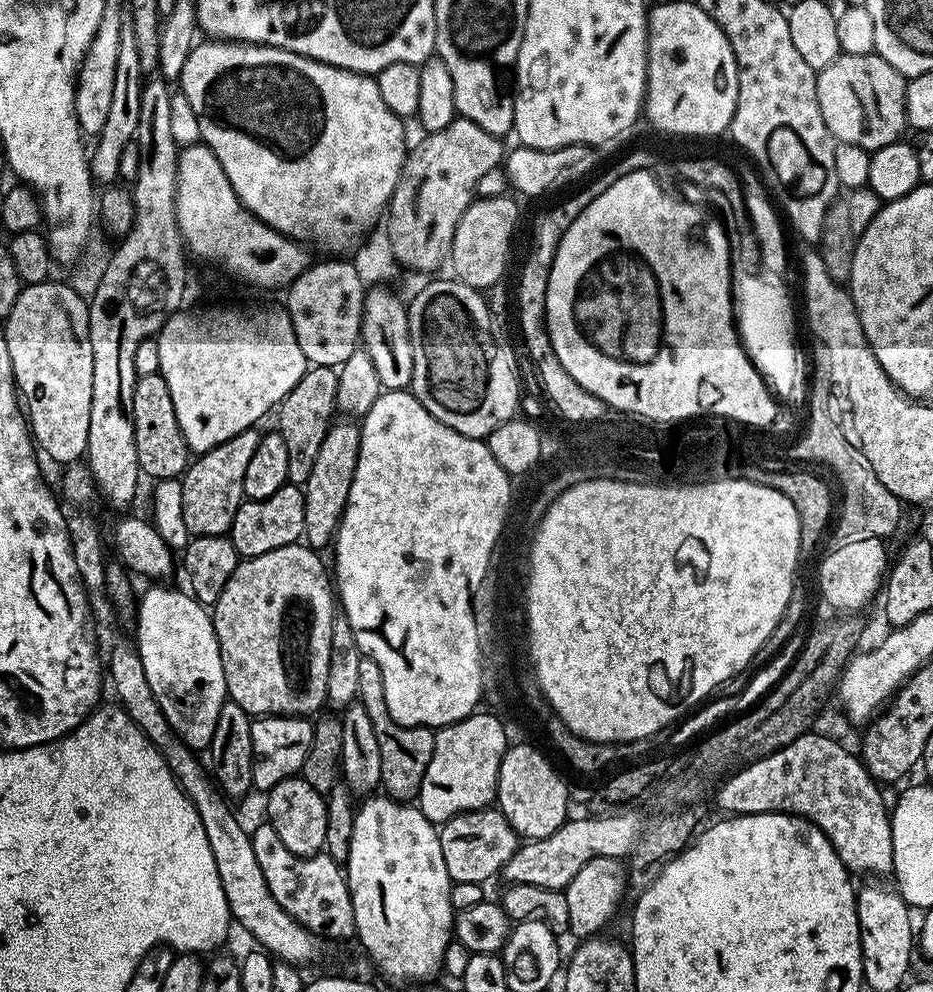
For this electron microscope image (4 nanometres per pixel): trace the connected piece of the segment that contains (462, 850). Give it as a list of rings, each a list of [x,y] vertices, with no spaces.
[[[489,806],[473,812],[463,812],[439,825],[442,859],[453,884],[474,882],[484,884],[491,876],[499,877],[506,862],[510,862],[518,847],[518,837],[499,807]]]

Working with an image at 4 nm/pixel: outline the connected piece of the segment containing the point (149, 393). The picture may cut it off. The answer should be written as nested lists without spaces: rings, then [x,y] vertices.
[[[160,375],[137,376],[134,386],[134,446],[138,450],[138,466],[145,477],[153,476],[153,481],[183,477],[190,463],[188,443],[178,426],[174,414],[174,402],[170,398],[170,386]]]

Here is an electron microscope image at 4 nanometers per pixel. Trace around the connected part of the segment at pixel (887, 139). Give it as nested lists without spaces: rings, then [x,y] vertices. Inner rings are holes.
[[[875,52],[866,54],[841,54],[830,62],[830,66],[819,69],[816,77],[816,93],[818,106],[822,110],[822,118],[826,122],[828,132],[837,142],[850,142],[850,146],[862,146],[868,152],[877,152],[882,146],[890,146],[905,134],[908,124],[906,114],[906,90],[908,80],[890,62],[877,56]]]

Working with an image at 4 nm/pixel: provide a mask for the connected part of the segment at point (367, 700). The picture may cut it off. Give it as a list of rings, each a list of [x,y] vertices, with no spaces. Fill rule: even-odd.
[[[365,655],[358,669],[358,702],[366,706],[366,714],[370,714],[370,722],[374,726],[374,734],[378,734],[378,750],[382,754],[380,782],[383,791],[394,800],[415,801],[420,794],[426,766],[430,766],[430,758],[434,754],[436,732],[431,728],[402,726],[394,722],[394,718],[390,718],[390,710],[386,710],[386,690],[382,686],[382,670],[378,670],[378,662]]]

